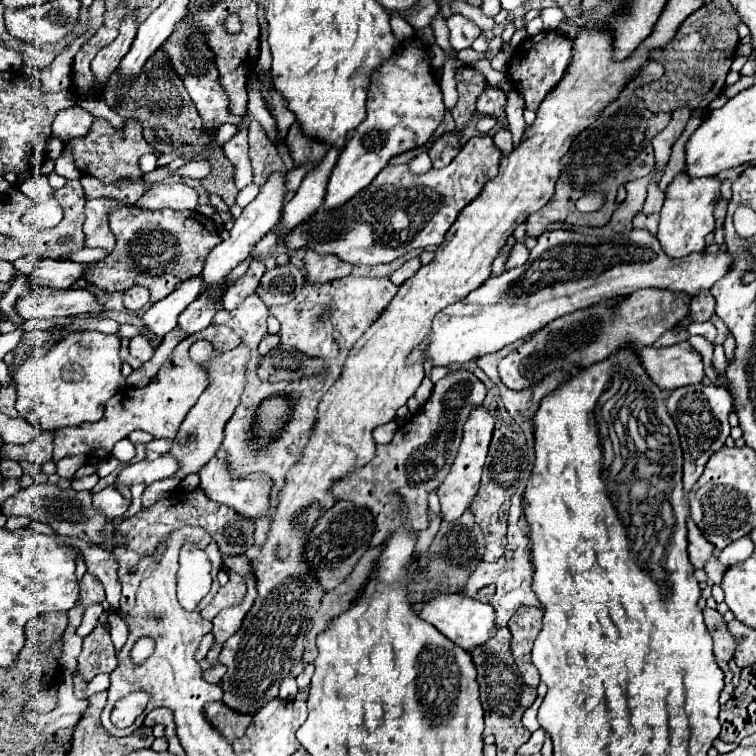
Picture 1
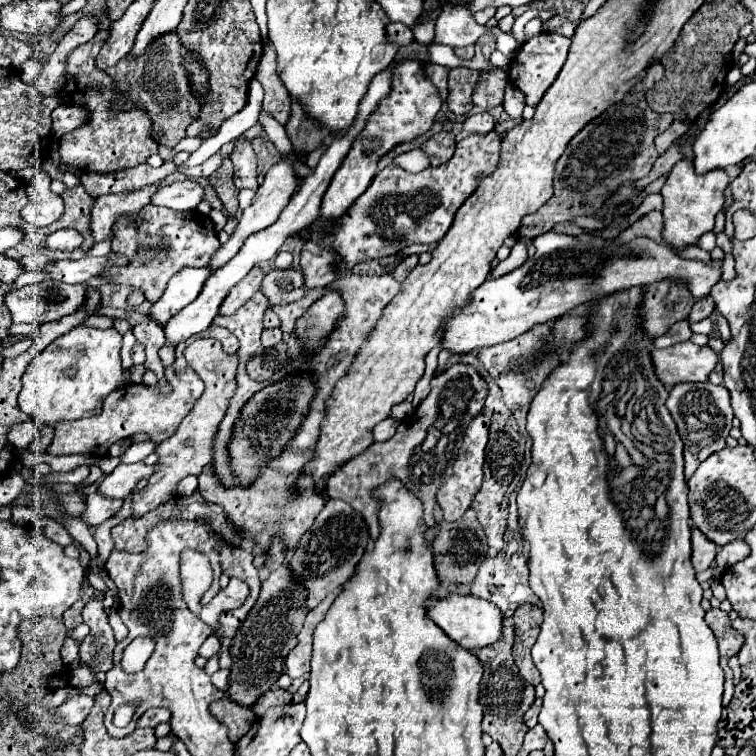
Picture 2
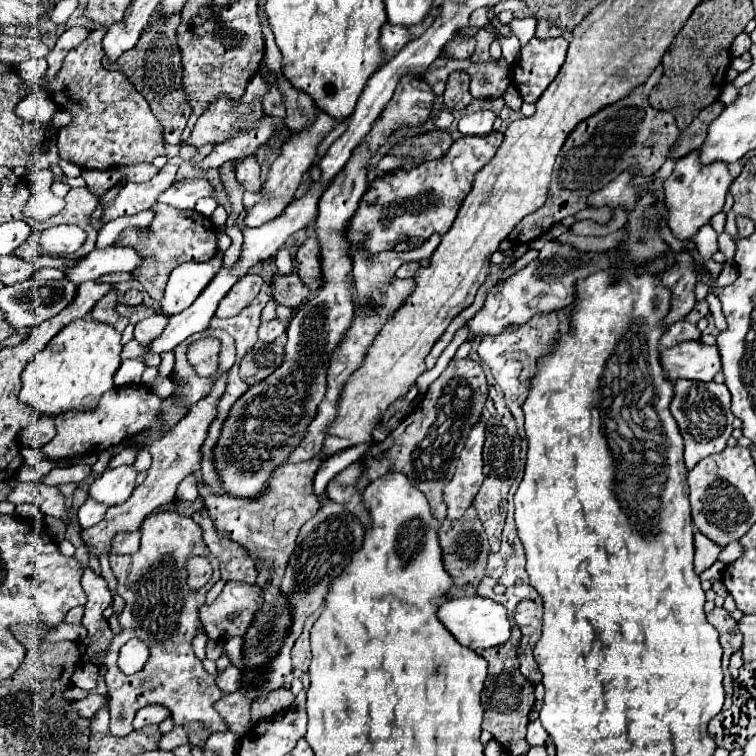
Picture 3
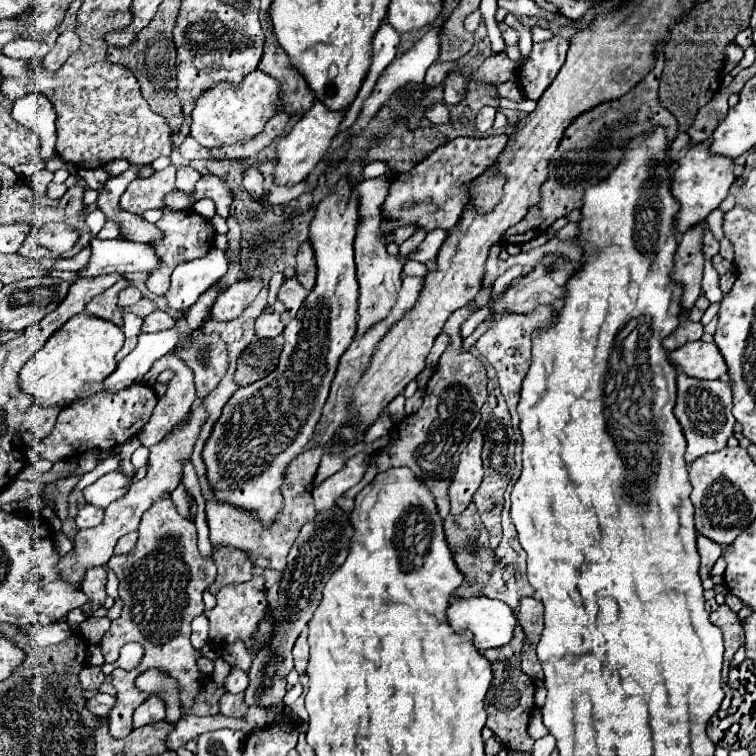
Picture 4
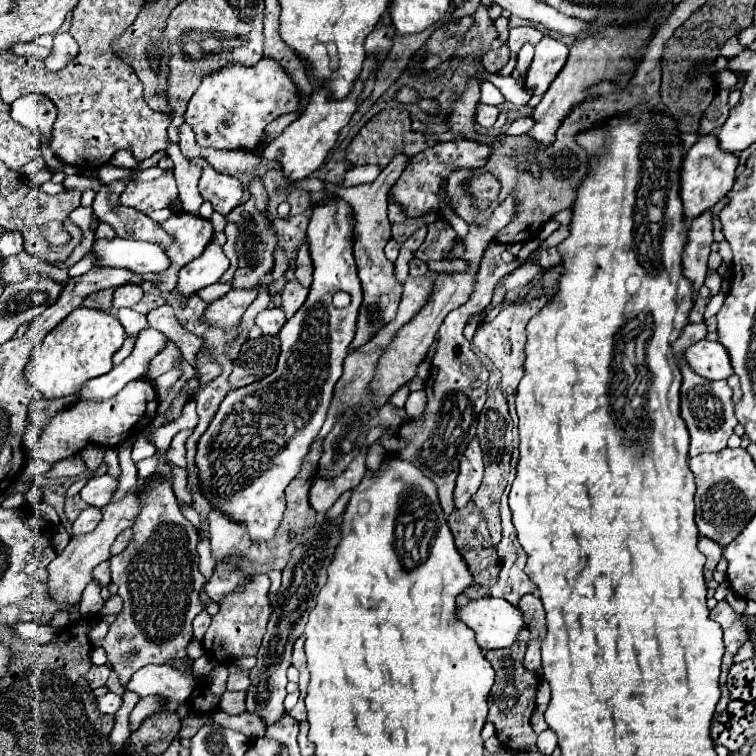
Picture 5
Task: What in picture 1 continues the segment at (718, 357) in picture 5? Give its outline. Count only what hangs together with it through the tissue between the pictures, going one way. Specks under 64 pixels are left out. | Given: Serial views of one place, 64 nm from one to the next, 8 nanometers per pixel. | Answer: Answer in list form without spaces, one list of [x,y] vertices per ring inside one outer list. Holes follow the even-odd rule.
[[[678,342],[666,348],[646,346],[638,348],[638,354],[650,378],[664,390],[700,384],[704,378],[704,358],[690,342]]]

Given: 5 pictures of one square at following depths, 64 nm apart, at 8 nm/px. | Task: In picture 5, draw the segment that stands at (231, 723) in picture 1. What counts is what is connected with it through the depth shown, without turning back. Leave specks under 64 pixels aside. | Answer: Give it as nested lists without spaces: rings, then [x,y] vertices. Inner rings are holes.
[[[224,692],[220,698],[220,710],[226,714],[242,714],[244,712],[244,692]]]

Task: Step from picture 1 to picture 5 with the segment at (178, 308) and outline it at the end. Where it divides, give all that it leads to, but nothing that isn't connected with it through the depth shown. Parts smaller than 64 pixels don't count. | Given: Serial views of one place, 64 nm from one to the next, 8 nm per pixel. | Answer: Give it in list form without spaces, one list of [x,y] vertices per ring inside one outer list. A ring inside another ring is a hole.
[[[210,242],[206,246],[204,254],[196,258],[194,262],[186,264],[178,274],[178,290],[182,296],[196,294],[200,288],[210,286],[220,280],[220,276],[228,270],[230,260],[222,252],[222,246],[216,242]]]

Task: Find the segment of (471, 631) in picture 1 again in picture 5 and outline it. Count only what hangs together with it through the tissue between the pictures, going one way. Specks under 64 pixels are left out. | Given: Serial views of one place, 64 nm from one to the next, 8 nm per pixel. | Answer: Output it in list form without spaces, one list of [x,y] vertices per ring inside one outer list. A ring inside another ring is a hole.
[[[490,596],[460,606],[458,620],[466,622],[476,632],[482,650],[510,648],[512,642],[516,642],[518,632],[526,626],[518,606]]]

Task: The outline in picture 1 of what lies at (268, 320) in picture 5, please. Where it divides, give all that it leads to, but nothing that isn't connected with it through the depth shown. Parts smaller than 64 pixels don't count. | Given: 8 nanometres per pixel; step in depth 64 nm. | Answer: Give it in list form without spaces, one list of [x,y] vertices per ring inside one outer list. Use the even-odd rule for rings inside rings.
[[[266,334],[266,336],[262,338],[258,350],[260,350],[260,354],[266,354],[266,352],[270,352],[272,348],[276,348],[278,344],[280,344],[280,336],[278,336],[278,334]]]

